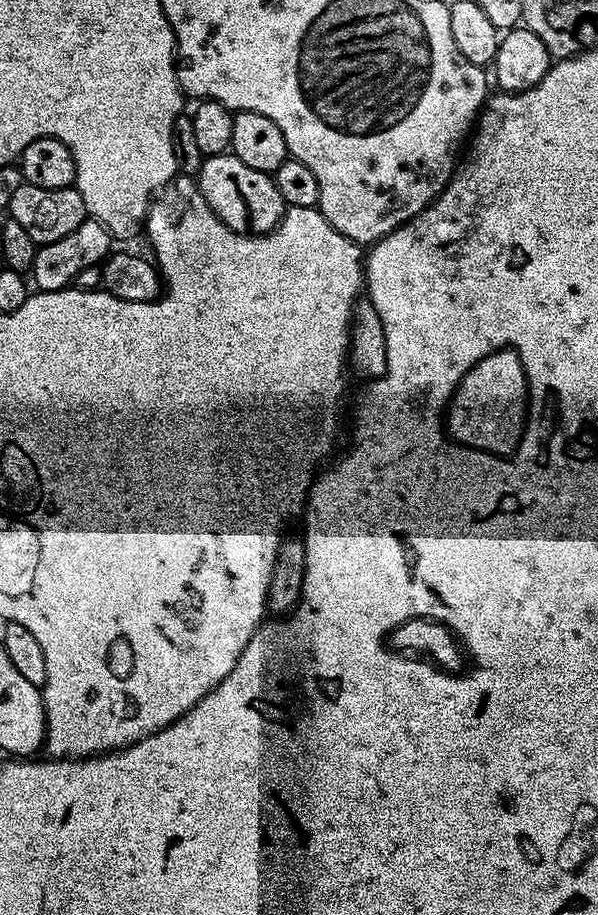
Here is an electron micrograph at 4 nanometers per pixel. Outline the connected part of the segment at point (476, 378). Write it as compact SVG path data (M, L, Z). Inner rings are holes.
M496 349L469 370L450 398L445 429L456 443L492 455L511 455L527 419L528 379L515 349Z

